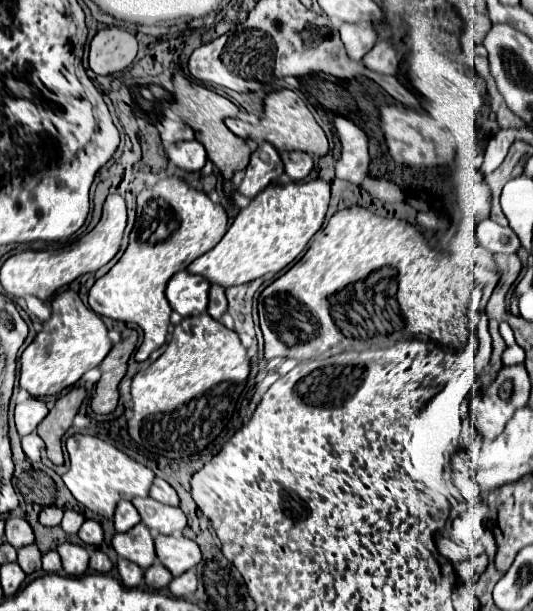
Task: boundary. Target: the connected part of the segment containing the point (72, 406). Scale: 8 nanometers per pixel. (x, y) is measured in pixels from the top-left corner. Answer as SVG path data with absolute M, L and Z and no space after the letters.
M71 388L65 396L61 396L55 406L45 416L45 422L37 428L37 434L43 438L47 446L47 458L53 464L63 464L63 452L61 452L61 438L73 424L73 418L85 398L85 388Z

